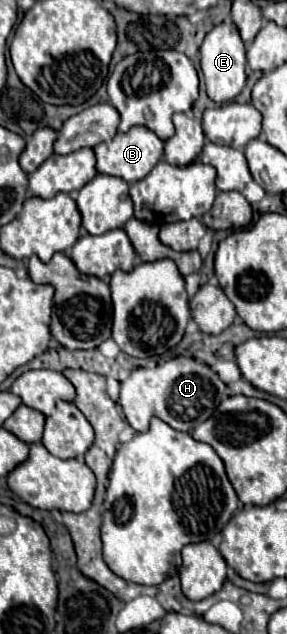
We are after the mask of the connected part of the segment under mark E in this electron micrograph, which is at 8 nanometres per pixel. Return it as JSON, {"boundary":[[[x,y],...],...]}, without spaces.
{"boundary":[[[230,19],[222,21],[206,35],[200,47],[200,67],[206,79],[206,93],[216,103],[232,101],[246,85],[246,47],[238,27]]]}

